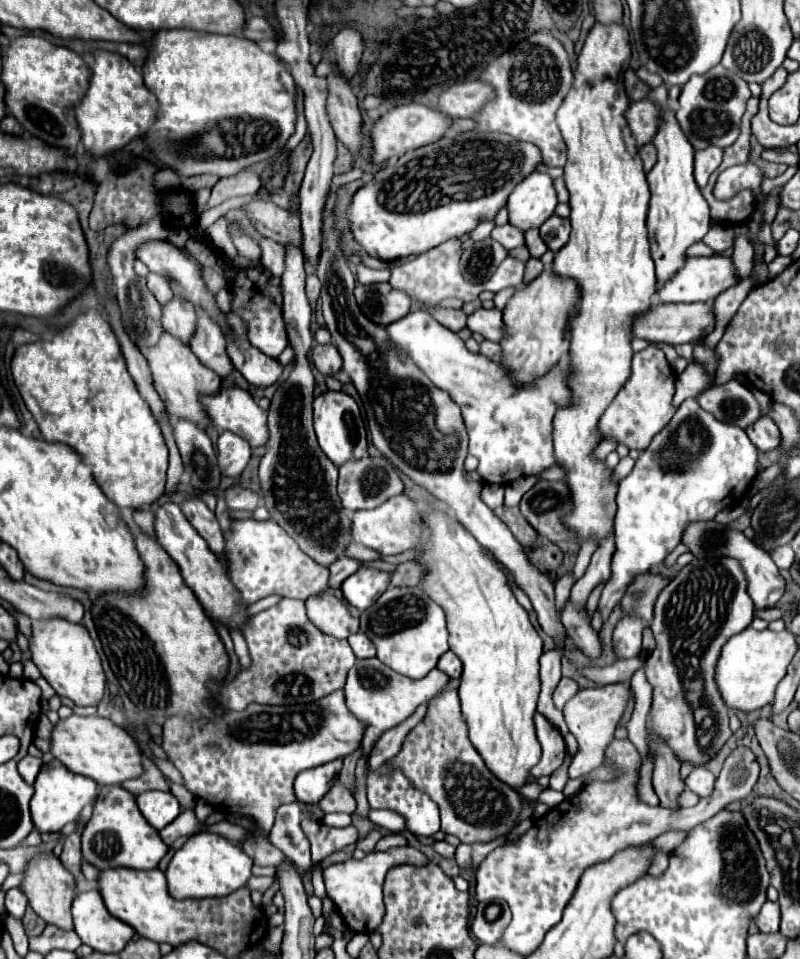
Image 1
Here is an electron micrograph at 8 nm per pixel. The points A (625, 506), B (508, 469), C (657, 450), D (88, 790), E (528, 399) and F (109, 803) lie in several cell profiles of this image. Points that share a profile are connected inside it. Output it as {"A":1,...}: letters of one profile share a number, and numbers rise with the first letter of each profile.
{"A":1,"B":2,"C":1,"D":3,"E":2,"F":4}

